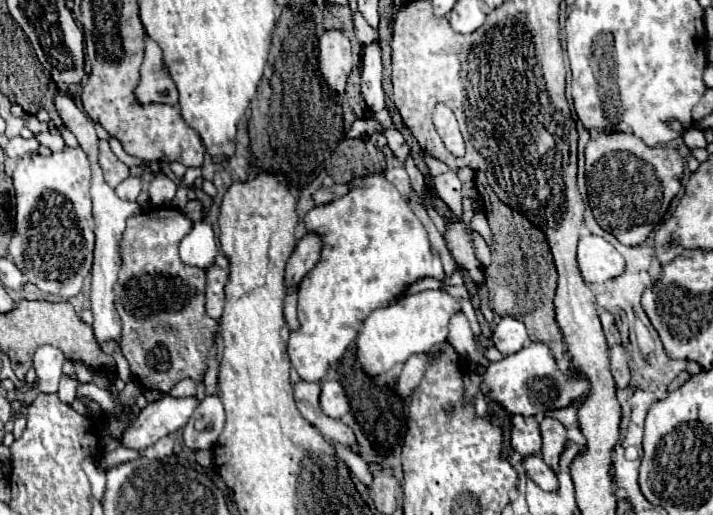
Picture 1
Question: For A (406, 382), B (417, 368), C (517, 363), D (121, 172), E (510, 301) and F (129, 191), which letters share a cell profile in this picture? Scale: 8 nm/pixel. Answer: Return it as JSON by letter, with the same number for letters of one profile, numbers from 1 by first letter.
{"A":1,"B":1,"C":2,"D":3,"E":4,"F":5}

